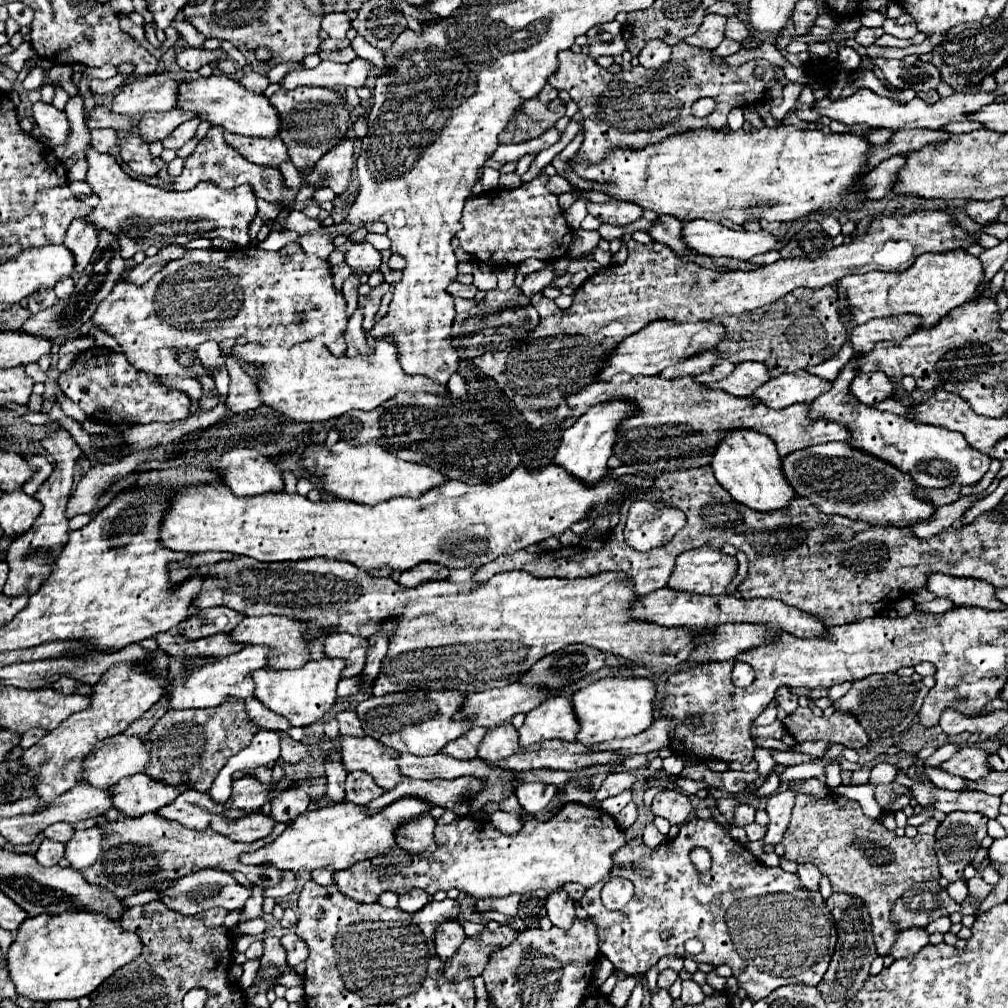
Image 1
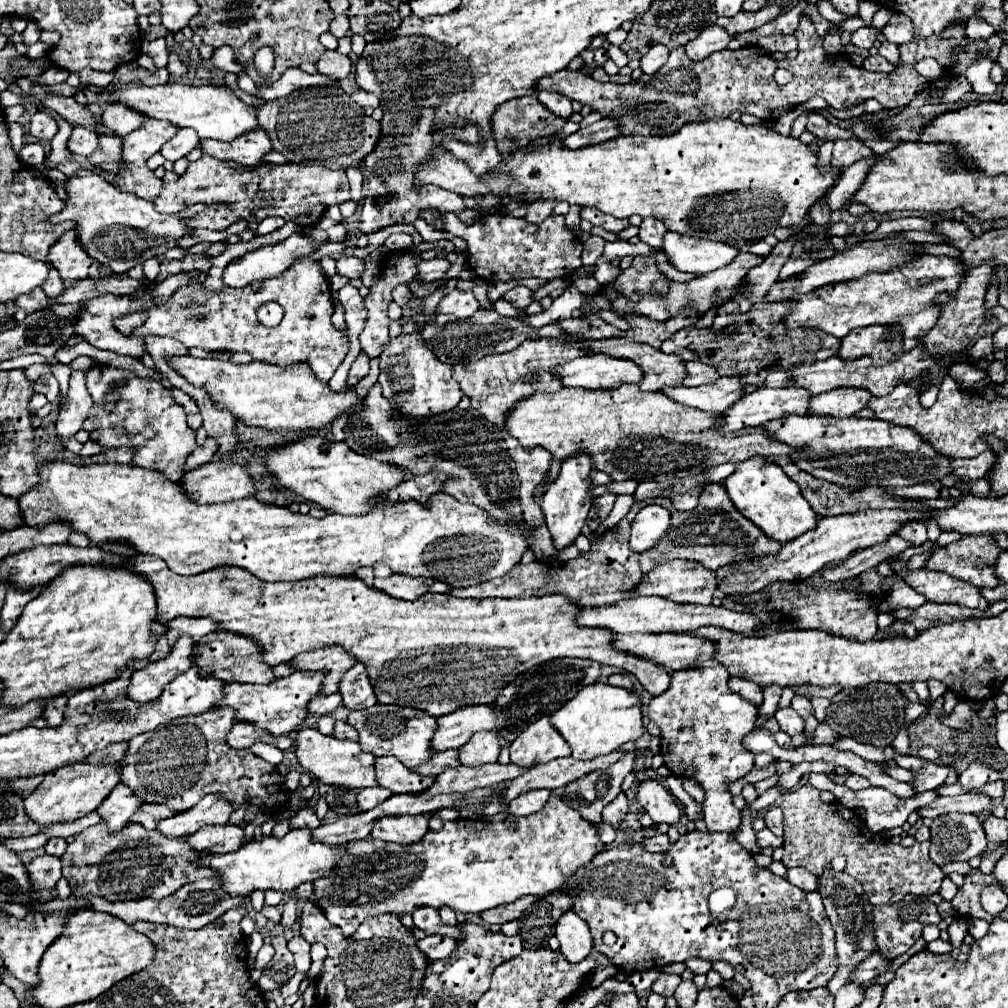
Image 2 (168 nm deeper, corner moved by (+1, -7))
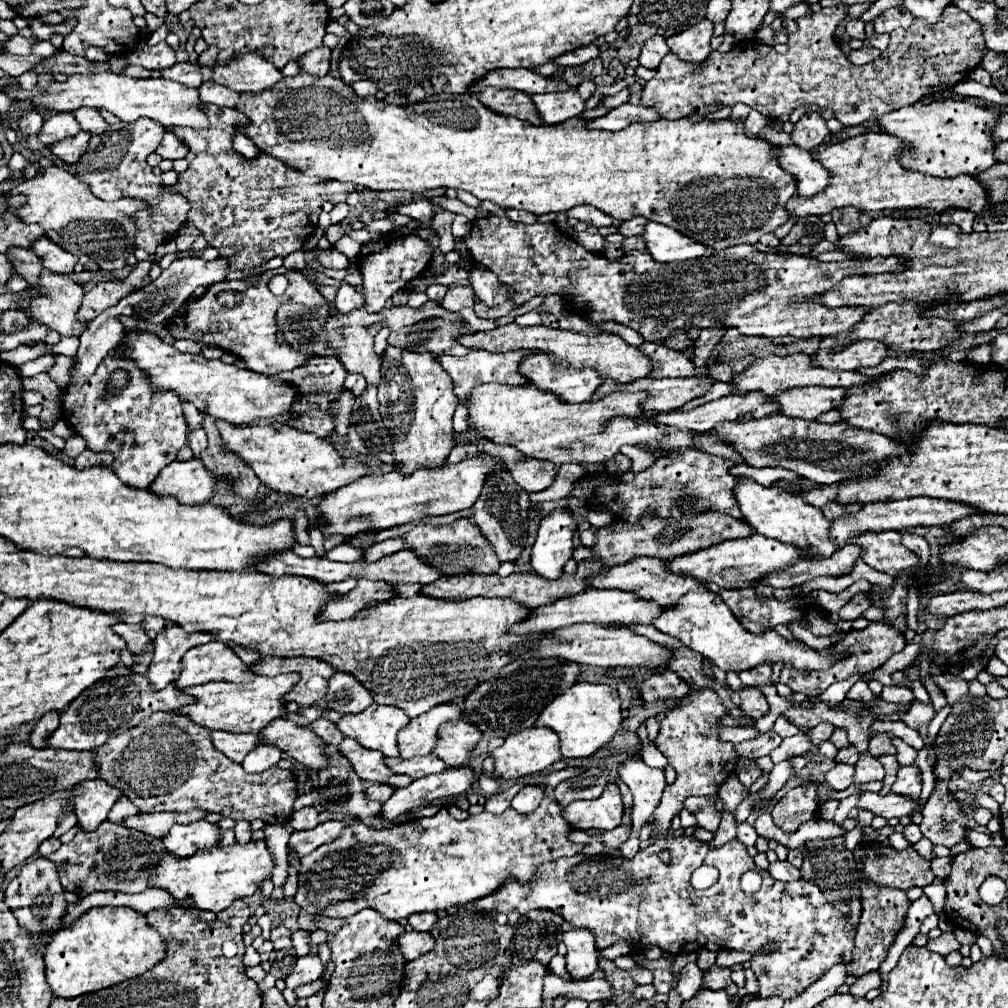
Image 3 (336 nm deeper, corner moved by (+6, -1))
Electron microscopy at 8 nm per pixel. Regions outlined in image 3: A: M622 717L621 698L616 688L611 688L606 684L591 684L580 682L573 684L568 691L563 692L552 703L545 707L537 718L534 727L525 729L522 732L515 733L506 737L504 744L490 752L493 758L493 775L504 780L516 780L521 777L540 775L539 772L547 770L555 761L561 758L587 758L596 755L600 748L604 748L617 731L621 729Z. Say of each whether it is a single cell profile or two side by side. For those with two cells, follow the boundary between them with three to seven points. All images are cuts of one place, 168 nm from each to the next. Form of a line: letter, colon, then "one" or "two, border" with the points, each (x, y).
A: two, border (534, 727), (548, 727), (556, 735), (562, 757)

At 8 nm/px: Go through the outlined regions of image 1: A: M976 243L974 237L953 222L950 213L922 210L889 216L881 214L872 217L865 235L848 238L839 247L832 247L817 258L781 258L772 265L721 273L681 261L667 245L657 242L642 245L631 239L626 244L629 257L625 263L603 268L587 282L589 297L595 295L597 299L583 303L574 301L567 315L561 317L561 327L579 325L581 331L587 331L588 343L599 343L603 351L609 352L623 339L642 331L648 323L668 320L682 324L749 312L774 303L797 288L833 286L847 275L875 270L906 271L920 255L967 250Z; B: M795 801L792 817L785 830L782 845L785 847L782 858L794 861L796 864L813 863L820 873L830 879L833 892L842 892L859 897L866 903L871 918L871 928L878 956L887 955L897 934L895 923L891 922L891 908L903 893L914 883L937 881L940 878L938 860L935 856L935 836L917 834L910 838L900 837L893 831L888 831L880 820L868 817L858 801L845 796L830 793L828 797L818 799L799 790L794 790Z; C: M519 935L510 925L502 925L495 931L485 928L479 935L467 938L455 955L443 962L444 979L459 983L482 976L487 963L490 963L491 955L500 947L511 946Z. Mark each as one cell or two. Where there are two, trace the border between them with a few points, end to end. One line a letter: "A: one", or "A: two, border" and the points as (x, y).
A: one
B: one
C: one

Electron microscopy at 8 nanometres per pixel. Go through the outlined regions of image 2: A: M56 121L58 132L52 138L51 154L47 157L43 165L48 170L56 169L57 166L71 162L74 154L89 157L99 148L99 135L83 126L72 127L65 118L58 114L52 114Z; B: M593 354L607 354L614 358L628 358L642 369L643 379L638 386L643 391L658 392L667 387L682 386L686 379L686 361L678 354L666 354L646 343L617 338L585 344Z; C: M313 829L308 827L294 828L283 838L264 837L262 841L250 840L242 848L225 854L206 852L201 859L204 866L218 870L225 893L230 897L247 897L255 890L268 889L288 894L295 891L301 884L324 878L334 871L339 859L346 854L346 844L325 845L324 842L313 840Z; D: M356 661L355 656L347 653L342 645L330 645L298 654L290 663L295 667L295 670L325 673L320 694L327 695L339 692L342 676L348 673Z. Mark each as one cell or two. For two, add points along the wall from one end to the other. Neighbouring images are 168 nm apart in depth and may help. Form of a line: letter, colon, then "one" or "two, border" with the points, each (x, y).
A: two, border (74, 127), (66, 143), (67, 150), (73, 154)
B: one
C: one
D: one

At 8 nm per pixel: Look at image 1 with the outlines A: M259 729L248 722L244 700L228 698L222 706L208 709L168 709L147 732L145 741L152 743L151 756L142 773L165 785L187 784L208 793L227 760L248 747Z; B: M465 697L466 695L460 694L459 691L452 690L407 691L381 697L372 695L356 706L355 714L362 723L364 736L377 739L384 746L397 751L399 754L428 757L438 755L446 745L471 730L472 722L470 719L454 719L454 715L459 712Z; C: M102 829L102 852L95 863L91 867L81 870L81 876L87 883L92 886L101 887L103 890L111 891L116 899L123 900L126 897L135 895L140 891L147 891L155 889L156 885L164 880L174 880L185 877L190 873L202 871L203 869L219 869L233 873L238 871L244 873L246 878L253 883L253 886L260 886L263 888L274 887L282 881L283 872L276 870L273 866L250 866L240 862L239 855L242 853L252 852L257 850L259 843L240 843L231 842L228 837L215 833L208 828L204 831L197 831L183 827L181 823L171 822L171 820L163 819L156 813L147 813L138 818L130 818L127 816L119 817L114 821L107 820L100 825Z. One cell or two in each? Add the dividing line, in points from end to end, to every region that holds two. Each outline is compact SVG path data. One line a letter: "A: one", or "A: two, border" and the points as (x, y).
A: one
B: one
C: one

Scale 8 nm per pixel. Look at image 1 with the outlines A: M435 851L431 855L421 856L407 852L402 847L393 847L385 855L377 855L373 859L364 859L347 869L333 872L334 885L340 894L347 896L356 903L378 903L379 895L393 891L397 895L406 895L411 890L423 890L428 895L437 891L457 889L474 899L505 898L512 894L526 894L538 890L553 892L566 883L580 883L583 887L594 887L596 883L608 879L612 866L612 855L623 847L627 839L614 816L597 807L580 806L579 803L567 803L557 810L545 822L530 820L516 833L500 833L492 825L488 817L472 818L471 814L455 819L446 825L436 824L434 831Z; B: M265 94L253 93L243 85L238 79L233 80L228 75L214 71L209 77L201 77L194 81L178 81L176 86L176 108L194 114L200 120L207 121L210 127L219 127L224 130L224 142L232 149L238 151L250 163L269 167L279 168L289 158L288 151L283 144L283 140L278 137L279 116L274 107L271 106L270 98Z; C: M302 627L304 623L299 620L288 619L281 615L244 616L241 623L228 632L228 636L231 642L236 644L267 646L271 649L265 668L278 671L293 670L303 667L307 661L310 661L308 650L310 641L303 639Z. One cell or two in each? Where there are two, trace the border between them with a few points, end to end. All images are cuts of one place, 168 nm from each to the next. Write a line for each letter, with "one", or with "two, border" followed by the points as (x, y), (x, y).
A: one
B: two, border (224, 130), (251, 136), (277, 136)
C: one

